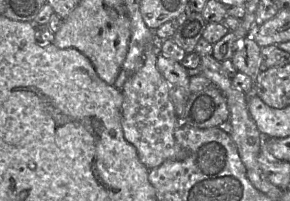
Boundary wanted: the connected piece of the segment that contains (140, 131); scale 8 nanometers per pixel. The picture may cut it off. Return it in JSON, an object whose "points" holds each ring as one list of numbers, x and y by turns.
{"points":[[158,44,146,49,142,67,125,81,121,89,124,138,136,148,140,161,149,170,166,160,183,160,188,156,187,150,180,146,174,137,179,118,169,96,168,82,156,65,159,54]]}

